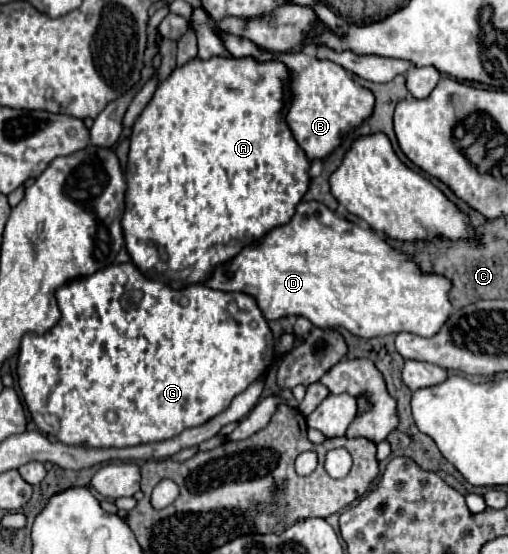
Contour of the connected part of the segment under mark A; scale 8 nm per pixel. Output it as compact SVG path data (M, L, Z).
M214 56L210 60L194 58L194 60L186 62L184 66L176 68L166 80L160 82L160 86L156 88L152 100L146 104L146 108L142 110L142 114L138 116L138 120L132 126L130 154L128 154L125 169L127 189L125 194L125 211L124 216L122 216L122 230L124 230L125 248L128 248L128 254L130 254L132 262L142 272L156 272L156 274L160 274L166 268L170 268L170 270L190 268L188 282L190 284L204 282L210 276L210 270L216 264L228 262L244 246L256 242L266 232L270 232L274 226L282 226L282 224L290 222L290 218L296 212L298 202L302 200L302 196L308 190L308 184L310 184L310 178L308 178L310 162L308 162L306 154L300 150L300 146L296 144L288 124L280 126L282 110L284 110L284 84L286 84L288 78L290 78L290 72L288 72L286 64L282 64L278 60L258 62L252 56L244 56L244 58Z

